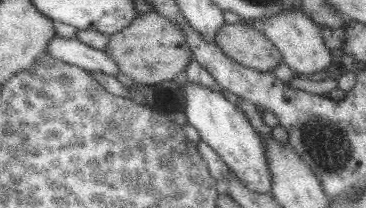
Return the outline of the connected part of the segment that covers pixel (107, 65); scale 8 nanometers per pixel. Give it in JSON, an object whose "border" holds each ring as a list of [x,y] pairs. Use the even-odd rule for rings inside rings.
{"border":[[[55,34],[47,42],[46,53],[51,57],[85,69],[109,75],[118,73],[116,63],[103,50],[96,50],[75,38],[63,38]]]}

